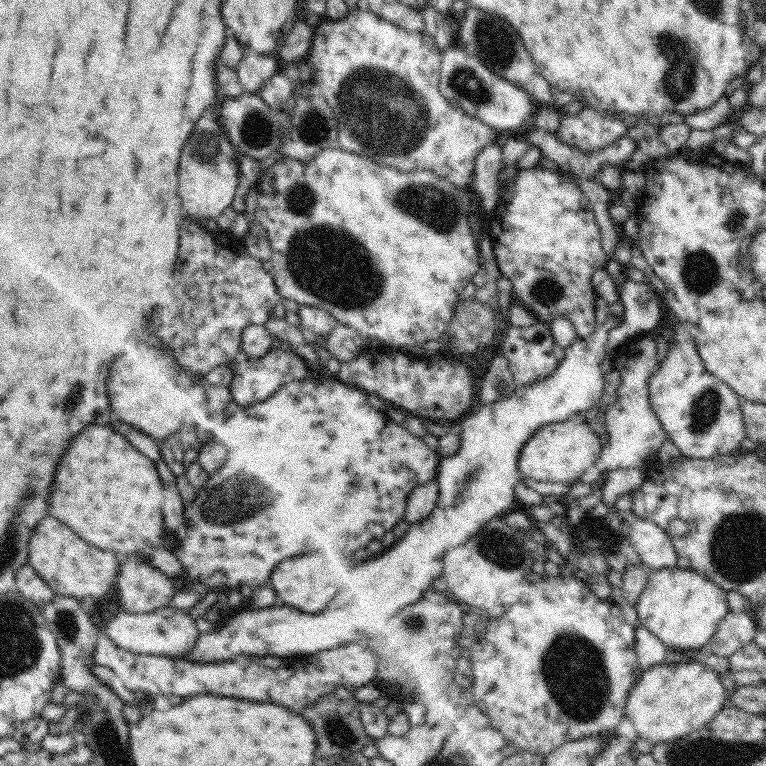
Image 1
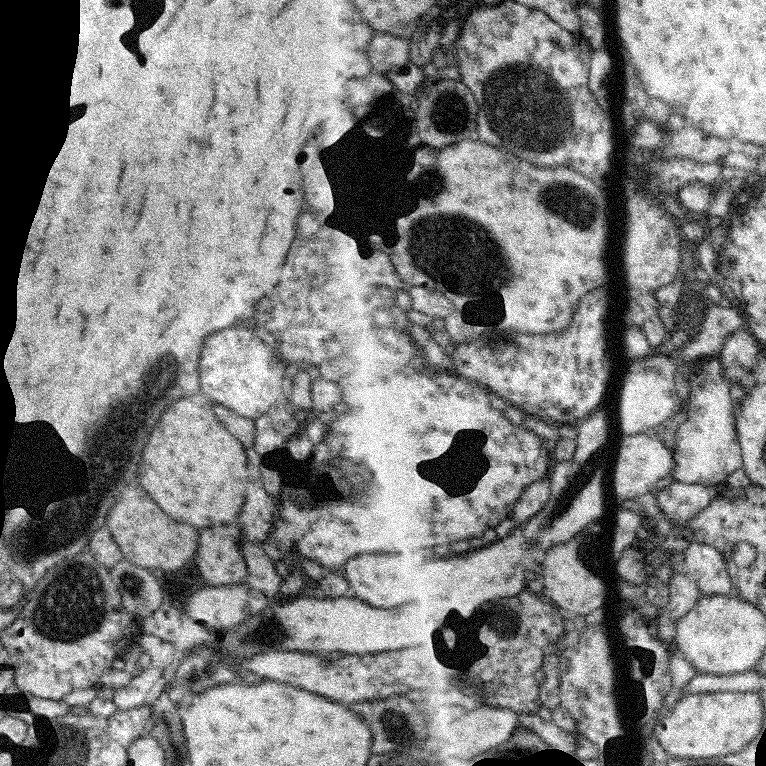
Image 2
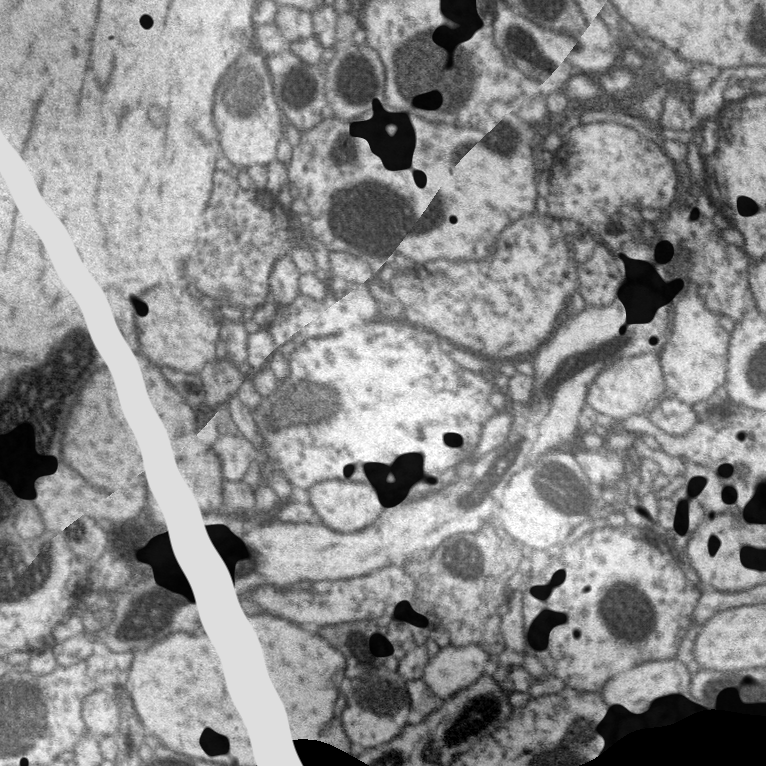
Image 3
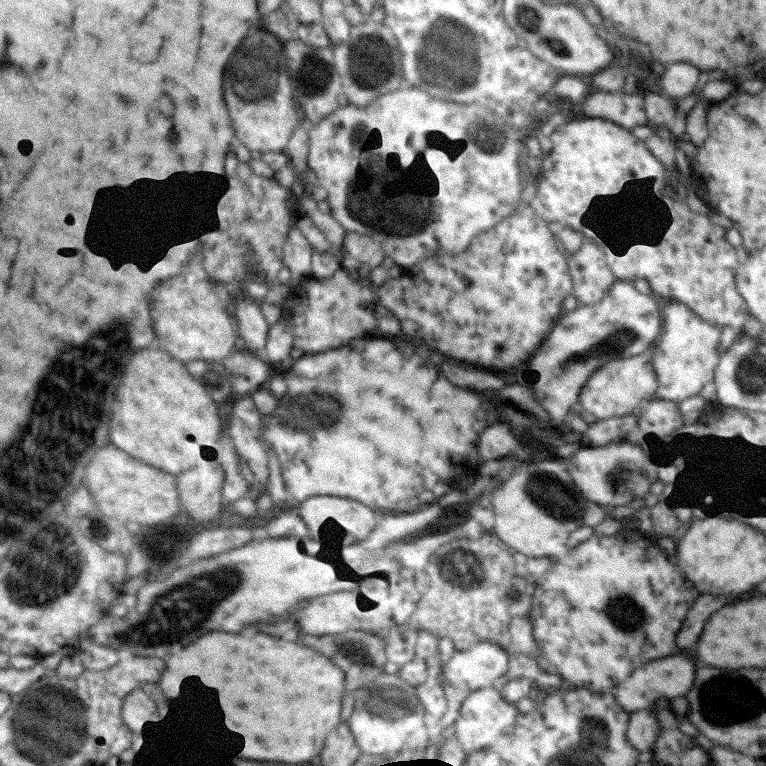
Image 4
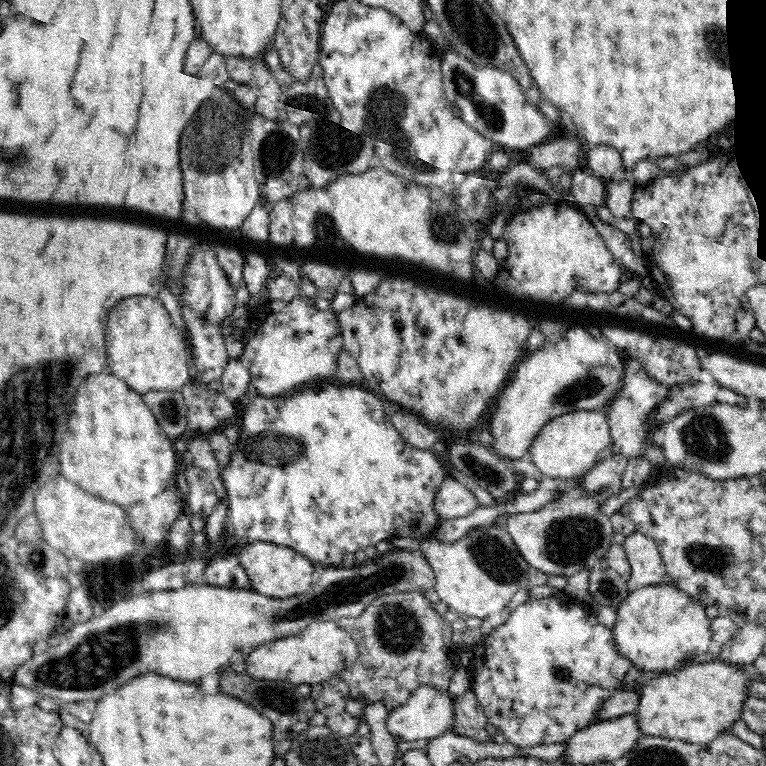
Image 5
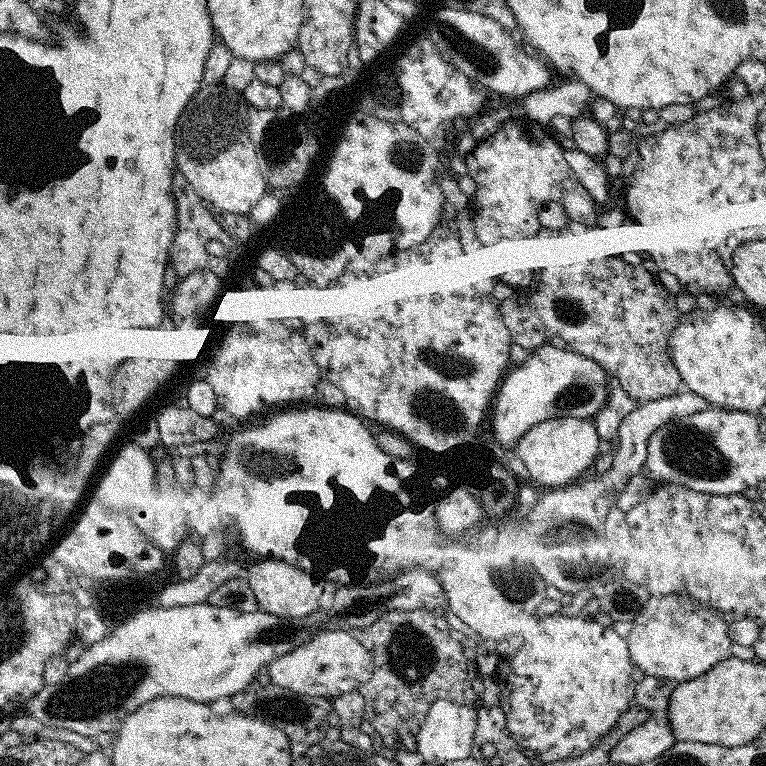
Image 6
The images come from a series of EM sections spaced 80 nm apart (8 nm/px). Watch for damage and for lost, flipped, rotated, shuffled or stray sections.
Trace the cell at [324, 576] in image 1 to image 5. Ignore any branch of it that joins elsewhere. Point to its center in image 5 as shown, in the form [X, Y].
[274, 570]

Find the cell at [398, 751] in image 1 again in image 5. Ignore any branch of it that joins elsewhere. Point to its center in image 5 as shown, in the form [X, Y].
[428, 714]

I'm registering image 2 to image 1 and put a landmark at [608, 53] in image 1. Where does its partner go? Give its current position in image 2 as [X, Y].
[721, 74]

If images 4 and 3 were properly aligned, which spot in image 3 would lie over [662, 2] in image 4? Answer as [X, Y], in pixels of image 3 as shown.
[680, 2]

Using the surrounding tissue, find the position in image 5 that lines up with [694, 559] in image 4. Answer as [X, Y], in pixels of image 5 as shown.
[637, 626]

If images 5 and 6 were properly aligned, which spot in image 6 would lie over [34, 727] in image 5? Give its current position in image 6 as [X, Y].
[61, 758]

